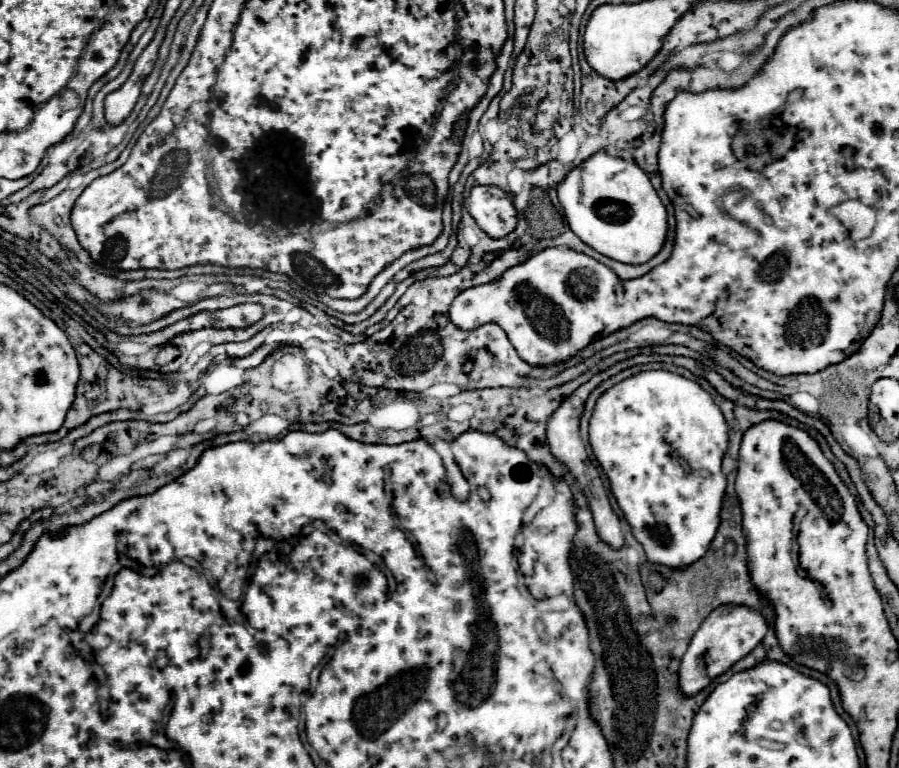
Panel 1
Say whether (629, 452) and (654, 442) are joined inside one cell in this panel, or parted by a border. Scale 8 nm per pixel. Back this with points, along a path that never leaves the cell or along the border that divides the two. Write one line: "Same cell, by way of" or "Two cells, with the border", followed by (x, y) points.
Same cell, by way of (641, 452)

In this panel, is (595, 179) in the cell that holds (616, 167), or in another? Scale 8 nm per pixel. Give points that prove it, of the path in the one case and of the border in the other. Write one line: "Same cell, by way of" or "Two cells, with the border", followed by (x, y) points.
Same cell, by way of (597, 178)

